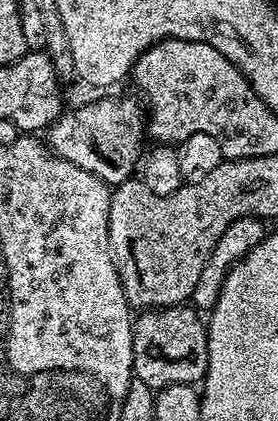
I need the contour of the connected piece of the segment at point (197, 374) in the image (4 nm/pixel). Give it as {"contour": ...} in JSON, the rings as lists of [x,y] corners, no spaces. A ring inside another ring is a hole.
{"contour":[[[188,304],[142,312],[133,322],[133,376],[136,380],[147,383],[155,391],[172,385],[197,385],[204,382],[208,342],[209,330],[202,314]]]}

